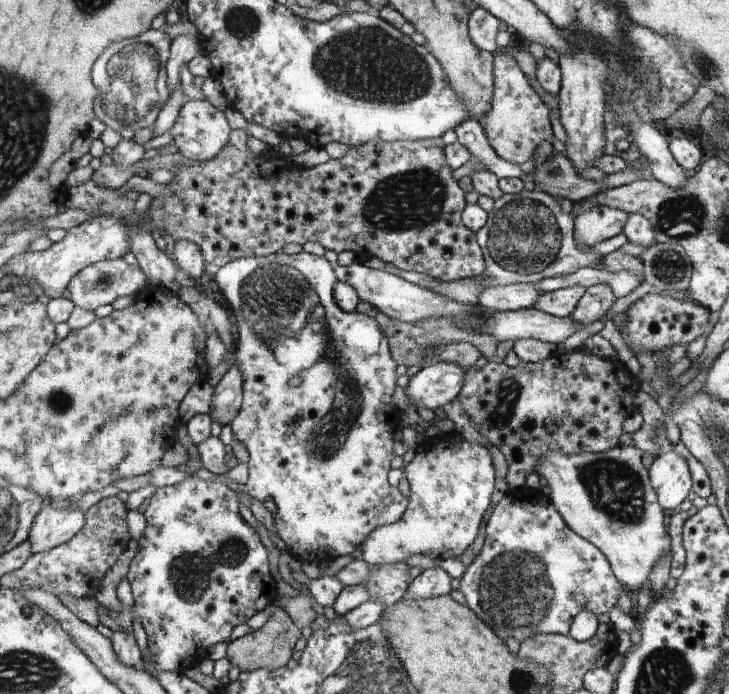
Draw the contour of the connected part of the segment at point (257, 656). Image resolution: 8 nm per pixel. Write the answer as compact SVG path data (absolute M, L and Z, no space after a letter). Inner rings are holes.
M285 609L278 610L272 613L263 628L231 642L231 644L227 646L227 658L231 664L237 666L241 672L251 672L259 669L274 671L287 666L287 664L291 662L297 642L306 636L307 633L304 633L303 630L298 627L298 624L295 624L295 621L289 616L289 613ZM281 634L286 634L287 640L277 642L277 638L279 638Z

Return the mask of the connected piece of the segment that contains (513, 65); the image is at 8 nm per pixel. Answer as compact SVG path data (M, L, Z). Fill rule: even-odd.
M498 51L494 59L495 100L492 109L479 122L483 124L487 138L496 153L512 163L523 164L533 160L535 150L541 142L555 140L551 126L551 108L543 102L543 98L531 88L526 74L519 62L507 52Z

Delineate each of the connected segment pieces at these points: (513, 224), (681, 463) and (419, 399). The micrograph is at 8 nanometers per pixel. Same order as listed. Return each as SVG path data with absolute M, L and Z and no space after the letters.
M534 189L503 195L496 200L487 224L478 232L478 241L485 253L488 282L478 283L473 279L443 281L432 290L467 306L479 305L481 293L489 287L538 283L547 277L573 274L583 267L600 268L604 256L590 250L583 252L578 247L574 235L575 221L575 217L566 213L557 198L549 193Z
M673 450L657 456L649 470L659 502L665 510L675 510L685 500L690 500L687 496L691 490L687 460L677 452Z
M433 363L409 380L406 396L417 408L443 408L459 396L466 382L466 372L467 369L455 363Z

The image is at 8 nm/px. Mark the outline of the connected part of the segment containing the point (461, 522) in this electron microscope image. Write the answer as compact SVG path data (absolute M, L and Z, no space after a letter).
M458 431L425 438L416 450L413 460L405 466L404 472L410 484L410 503L401 519L392 525L379 526L360 544L363 559L371 566L398 563L409 556L424 554L442 560L459 558L479 536L485 512L491 506L495 490L495 468L493 458L485 447L478 443L455 440Z

